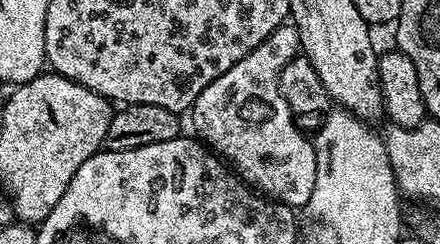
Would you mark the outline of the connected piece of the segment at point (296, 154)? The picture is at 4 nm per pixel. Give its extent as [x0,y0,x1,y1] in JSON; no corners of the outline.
[190,27,316,210]

